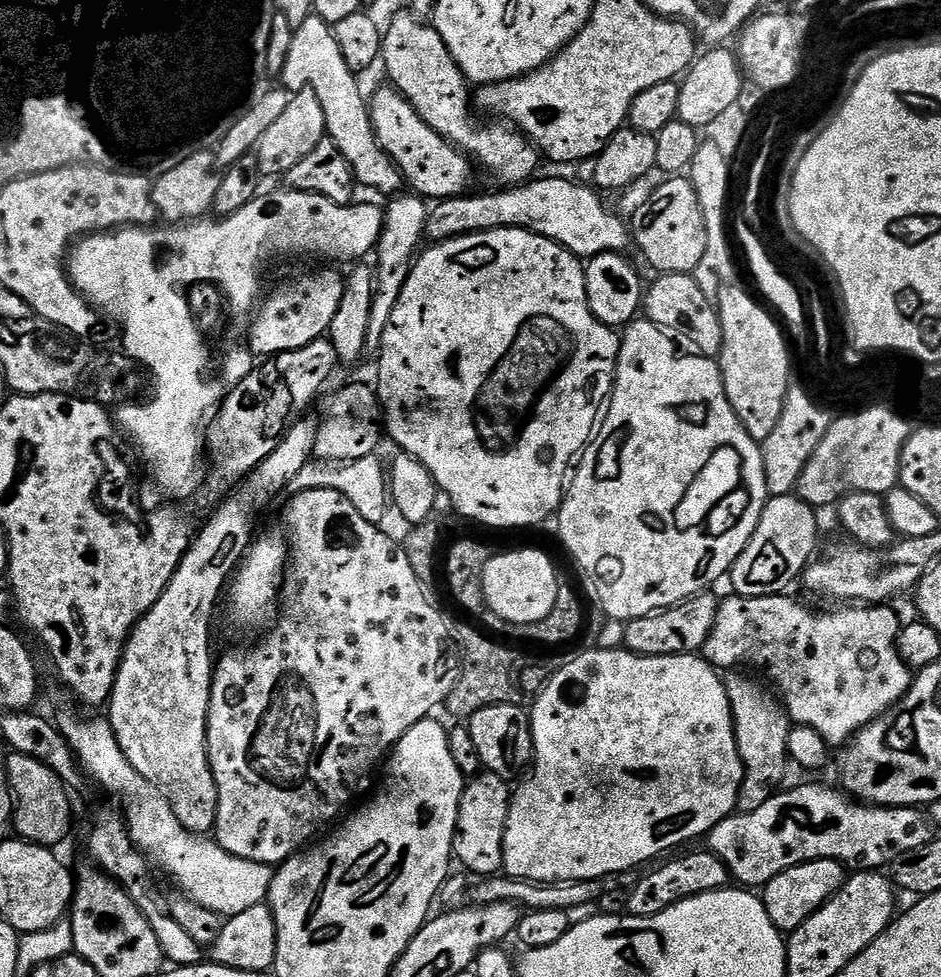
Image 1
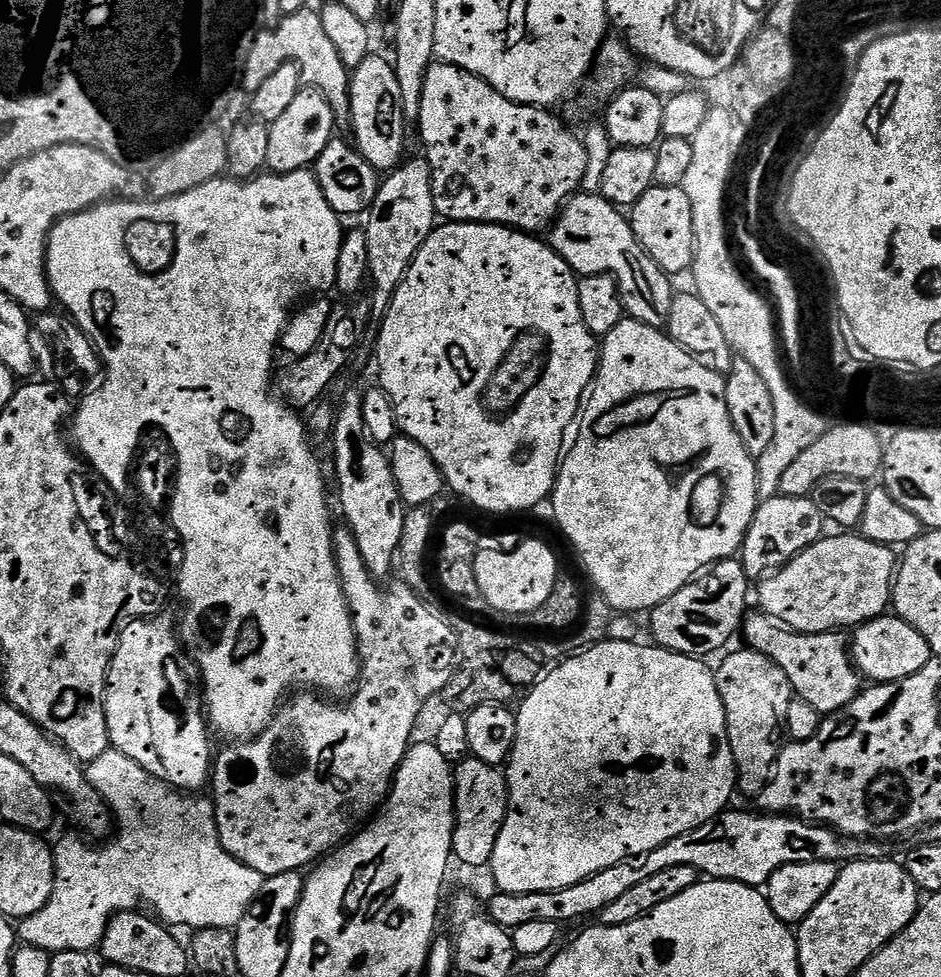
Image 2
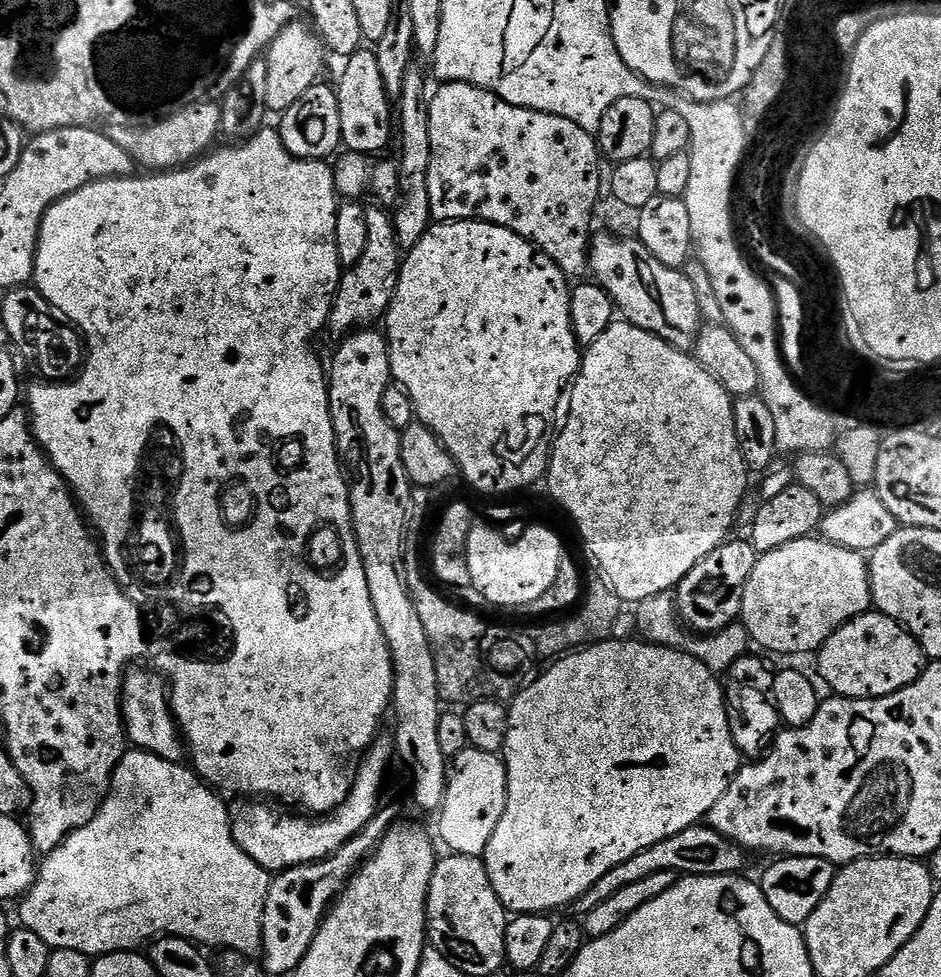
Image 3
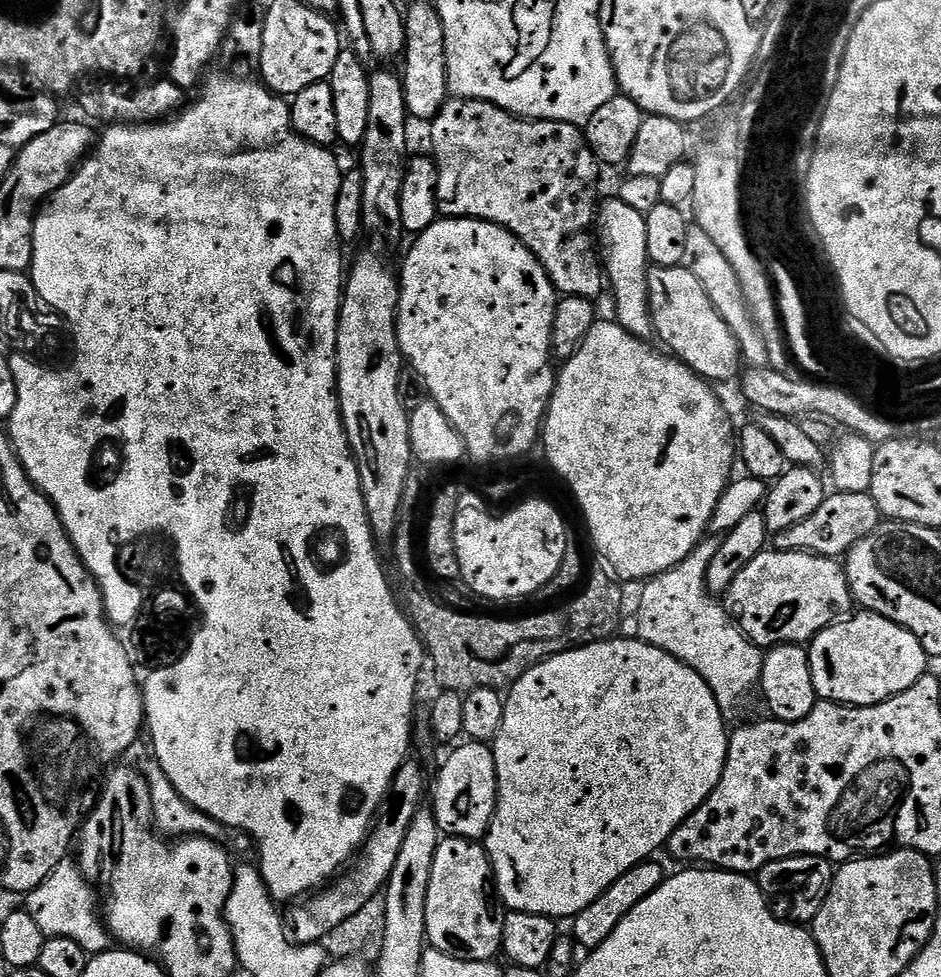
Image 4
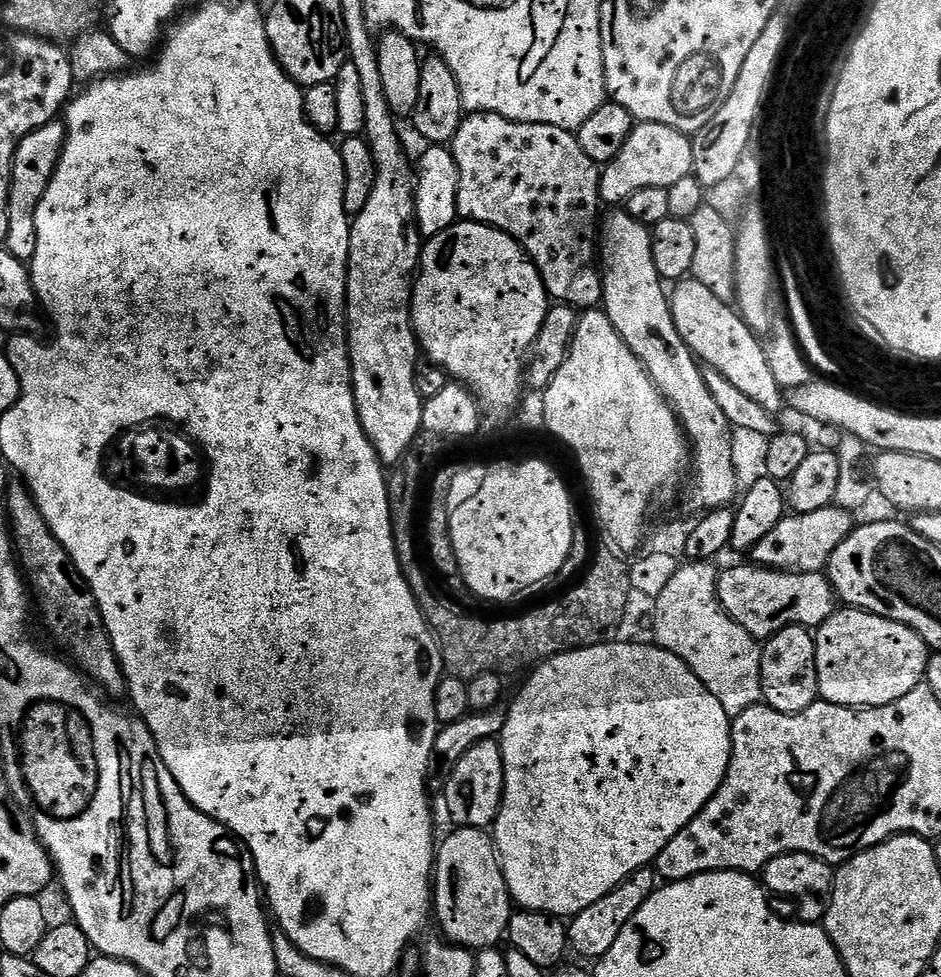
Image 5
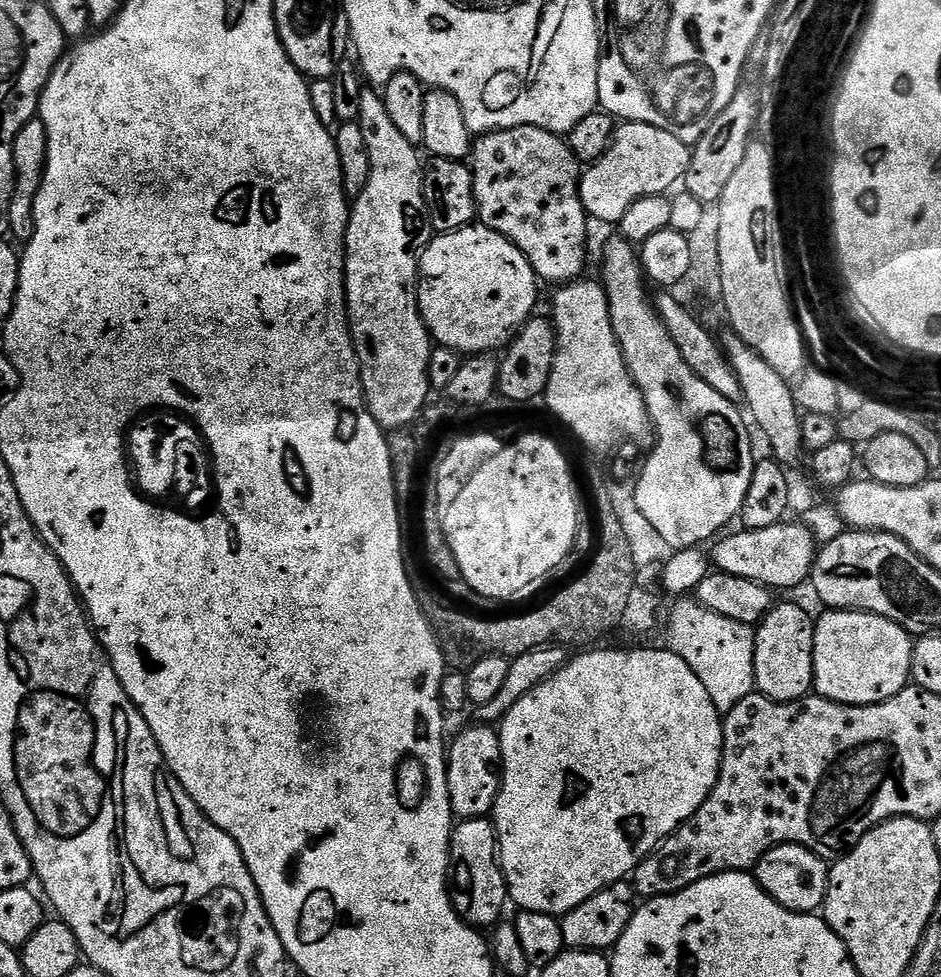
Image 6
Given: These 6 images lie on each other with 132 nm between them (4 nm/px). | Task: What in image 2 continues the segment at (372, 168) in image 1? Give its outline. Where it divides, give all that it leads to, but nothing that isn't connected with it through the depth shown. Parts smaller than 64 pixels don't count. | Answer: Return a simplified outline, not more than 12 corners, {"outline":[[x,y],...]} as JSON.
{"outline":[[319,11],[293,12],[261,31],[246,58],[245,93],[278,66],[328,99],[337,121],[351,113],[350,69]]}

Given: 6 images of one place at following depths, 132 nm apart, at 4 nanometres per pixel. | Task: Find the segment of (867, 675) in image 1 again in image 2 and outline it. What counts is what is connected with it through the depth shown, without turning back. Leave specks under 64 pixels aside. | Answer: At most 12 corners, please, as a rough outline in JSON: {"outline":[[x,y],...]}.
{"outline":[[745,615],[747,647],[768,656],[793,693],[840,712],[862,677],[839,631],[793,632]]}

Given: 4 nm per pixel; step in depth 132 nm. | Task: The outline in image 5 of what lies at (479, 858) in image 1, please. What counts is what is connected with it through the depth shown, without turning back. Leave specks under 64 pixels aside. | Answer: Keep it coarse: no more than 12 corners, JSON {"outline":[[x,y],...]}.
{"outline":[[495,739],[459,756],[444,784],[453,825],[487,829],[500,811]]}

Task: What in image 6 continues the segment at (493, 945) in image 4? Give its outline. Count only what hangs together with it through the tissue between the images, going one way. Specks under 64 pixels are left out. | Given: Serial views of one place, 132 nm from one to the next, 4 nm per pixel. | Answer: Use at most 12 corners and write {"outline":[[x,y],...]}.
{"outline":[[496,825],[452,829],[448,896],[477,930],[509,903]]}

